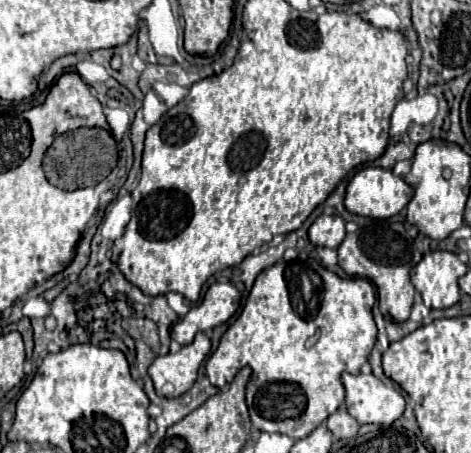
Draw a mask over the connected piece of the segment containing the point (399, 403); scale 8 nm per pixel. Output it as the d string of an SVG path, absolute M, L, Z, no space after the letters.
M344 374L342 376L346 388L344 408L360 422L360 424L380 424L390 426L396 422L406 408L404 396L386 386L374 374Z

